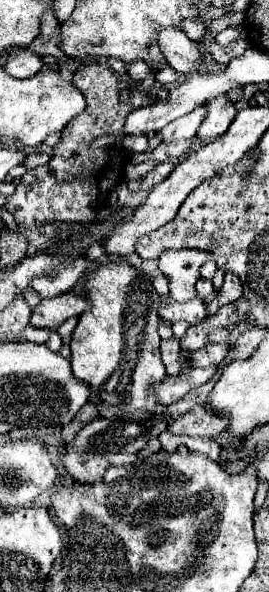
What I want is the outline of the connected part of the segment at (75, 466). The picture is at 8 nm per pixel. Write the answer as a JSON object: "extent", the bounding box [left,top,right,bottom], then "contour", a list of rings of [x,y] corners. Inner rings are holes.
{"extent":[60,451,106,481],"contour":[[[70,451],[60,455],[62,467],[78,481],[100,481],[106,469],[106,457],[94,451]],[[96,455],[96,457],[94,457]]]}

